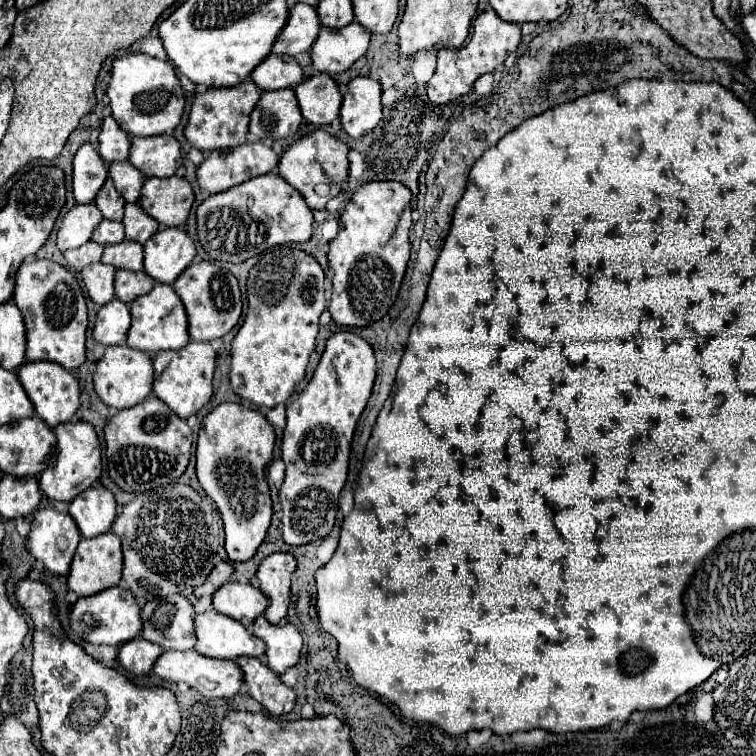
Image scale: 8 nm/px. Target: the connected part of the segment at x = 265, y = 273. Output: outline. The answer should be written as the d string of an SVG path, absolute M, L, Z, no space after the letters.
M276 247L250 269L246 287L248 311L230 349L230 385L236 395L258 407L276 407L286 403L294 385L304 379L318 317L326 309L324 271L308 253Z

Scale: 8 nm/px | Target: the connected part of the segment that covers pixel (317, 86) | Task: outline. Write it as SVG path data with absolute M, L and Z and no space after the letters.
M326 73L304 79L294 87L302 117L312 125L328 125L338 117L342 95L334 79Z

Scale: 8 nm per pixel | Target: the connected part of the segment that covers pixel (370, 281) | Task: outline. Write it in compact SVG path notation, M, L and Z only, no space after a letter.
M370 181L358 187L340 213L338 235L330 241L328 249L328 263L334 271L332 277L332 297L328 303L328 311L332 313L332 319L340 327L364 327L378 319L382 319L388 309L394 305L402 277L406 273L406 265L410 259L410 225L412 225L412 193L406 185L398 181Z

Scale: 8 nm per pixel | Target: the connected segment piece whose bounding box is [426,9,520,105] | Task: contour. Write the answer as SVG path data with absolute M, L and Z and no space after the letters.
M494 9L482 11L474 21L472 39L462 49L440 49L438 51L436 71L426 85L428 99L434 105L444 105L460 95L466 95L480 75L492 73L496 67L500 67L506 61L508 55L516 53L518 43L520 43L520 25L518 23L502 21Z

